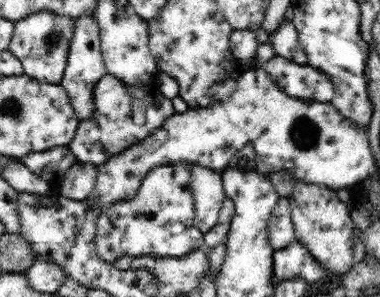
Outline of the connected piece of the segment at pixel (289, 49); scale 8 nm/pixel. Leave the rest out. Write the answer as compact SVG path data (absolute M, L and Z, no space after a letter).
M285 19L282 22L283 26L270 31L269 43L273 45L275 55L297 65L307 65L308 59L299 46L295 25Z

